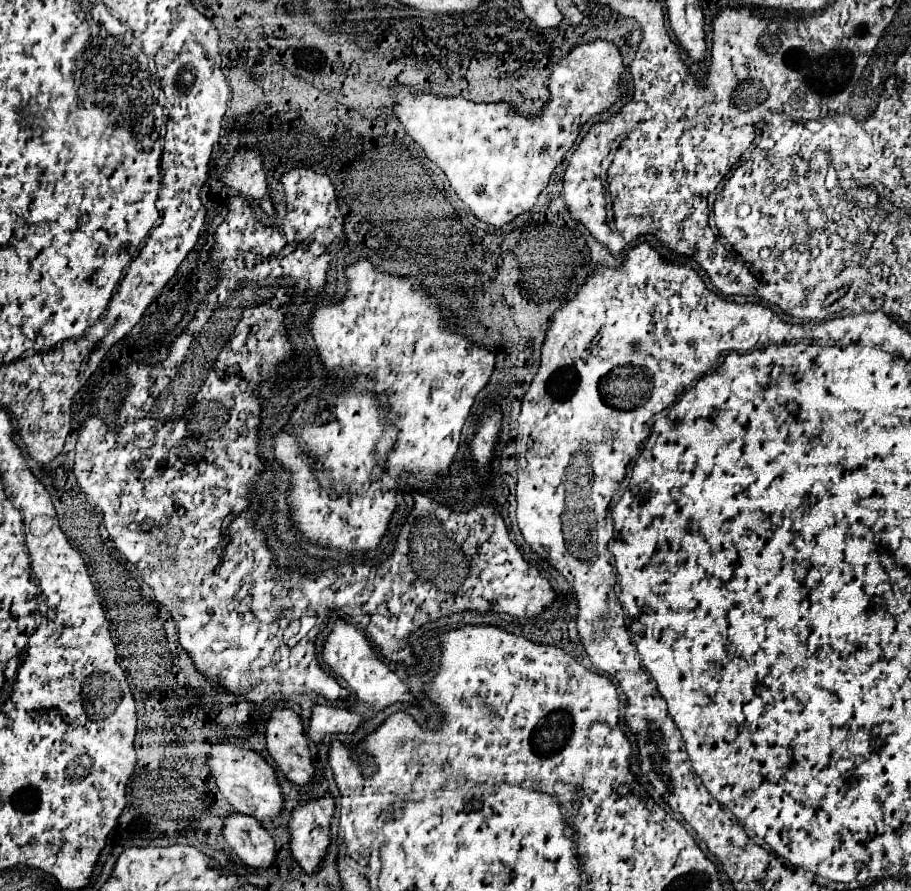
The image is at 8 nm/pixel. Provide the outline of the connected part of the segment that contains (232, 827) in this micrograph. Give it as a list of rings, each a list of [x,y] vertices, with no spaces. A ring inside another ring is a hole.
[[[233,813],[227,817],[223,837],[235,849],[239,859],[253,869],[269,869],[277,857],[273,837],[255,817]]]

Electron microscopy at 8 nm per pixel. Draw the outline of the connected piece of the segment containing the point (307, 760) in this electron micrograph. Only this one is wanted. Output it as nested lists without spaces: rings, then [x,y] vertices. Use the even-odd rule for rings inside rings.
[[[275,709],[267,721],[267,749],[277,761],[283,775],[297,783],[309,785],[313,781],[315,769],[309,751],[309,743],[303,735],[301,717],[293,709]]]

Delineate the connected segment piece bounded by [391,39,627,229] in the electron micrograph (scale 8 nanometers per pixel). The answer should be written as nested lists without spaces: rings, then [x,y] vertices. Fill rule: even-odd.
[[[601,39],[575,47],[553,69],[549,77],[549,91],[551,101],[547,103],[545,113],[539,113],[537,117],[523,117],[507,103],[471,103],[463,97],[435,97],[431,93],[411,95],[407,87],[391,87],[391,93],[395,95],[393,113],[405,131],[415,143],[423,147],[425,155],[445,171],[451,187],[461,197],[461,201],[471,207],[475,217],[495,229],[501,229],[517,215],[533,209],[539,193],[547,187],[551,173],[577,141],[581,127],[593,115],[601,115],[627,95],[625,65],[619,49],[613,43]]]

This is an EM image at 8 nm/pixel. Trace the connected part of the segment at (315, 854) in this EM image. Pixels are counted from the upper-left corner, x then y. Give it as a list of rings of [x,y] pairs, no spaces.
[[[333,797],[303,803],[293,811],[293,819],[289,825],[291,853],[295,861],[303,867],[303,871],[309,875],[319,871],[327,855],[331,843],[329,825],[333,815],[335,815]]]

